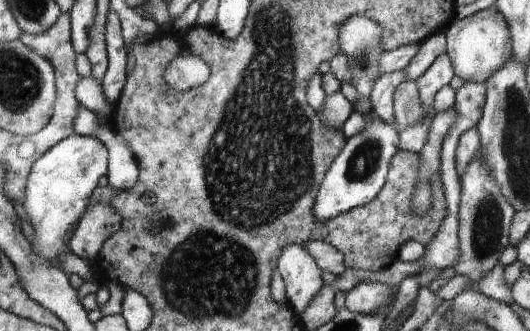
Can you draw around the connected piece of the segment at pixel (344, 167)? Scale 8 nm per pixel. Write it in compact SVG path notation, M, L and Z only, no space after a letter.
M373 111L367 114L369 125L355 137L347 139L343 151L339 153L339 157L333 161L333 165L325 174L313 203L313 217L317 221L329 221L353 207L373 201L385 185L389 161L400 148L400 141L398 130L379 116L373 117L373 114Z

